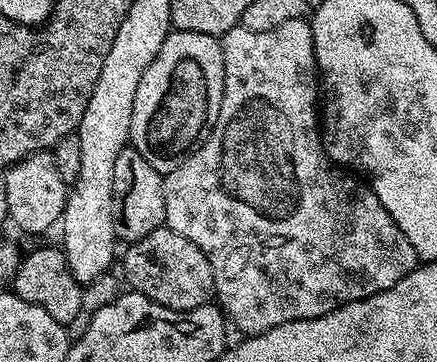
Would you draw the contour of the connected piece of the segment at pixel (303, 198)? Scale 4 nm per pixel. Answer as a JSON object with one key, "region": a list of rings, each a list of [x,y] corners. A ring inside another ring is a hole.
{"region":[[[306,19],[294,20],[293,22],[284,22],[282,26],[277,26],[274,30],[249,30],[242,26],[230,28],[224,36],[221,37],[223,45],[223,65],[225,66],[225,74],[223,75],[223,97],[221,98],[221,110],[217,114],[217,122],[213,126],[213,130],[208,134],[207,141],[190,156],[188,160],[181,166],[177,166],[177,170],[166,173],[163,176],[163,193],[165,194],[165,221],[166,227],[172,228],[177,234],[181,234],[181,238],[189,238],[189,242],[193,242],[193,246],[197,246],[201,250],[201,254],[205,254],[205,258],[209,258],[209,266],[213,270],[213,282],[215,283],[215,296],[217,297],[218,307],[223,309],[224,317],[232,325],[235,324],[247,336],[257,336],[265,330],[273,330],[273,326],[281,326],[285,322],[293,322],[294,320],[304,320],[305,318],[317,318],[321,314],[329,314],[333,310],[337,310],[343,304],[349,302],[357,302],[361,298],[369,298],[378,292],[389,290],[393,286],[397,286],[397,282],[401,282],[401,278],[405,278],[405,274],[409,274],[417,267],[417,257],[413,246],[409,246],[409,238],[405,238],[405,234],[401,234],[401,230],[393,222],[393,218],[389,218],[389,210],[385,210],[385,206],[381,206],[381,198],[377,198],[377,194],[362,179],[354,180],[350,171],[344,170],[340,165],[334,164],[327,156],[327,151],[323,149],[323,138],[321,135],[321,116],[317,111],[317,105],[321,100],[321,84],[320,70],[315,65],[315,47],[313,46],[313,30],[310,23]]]}

